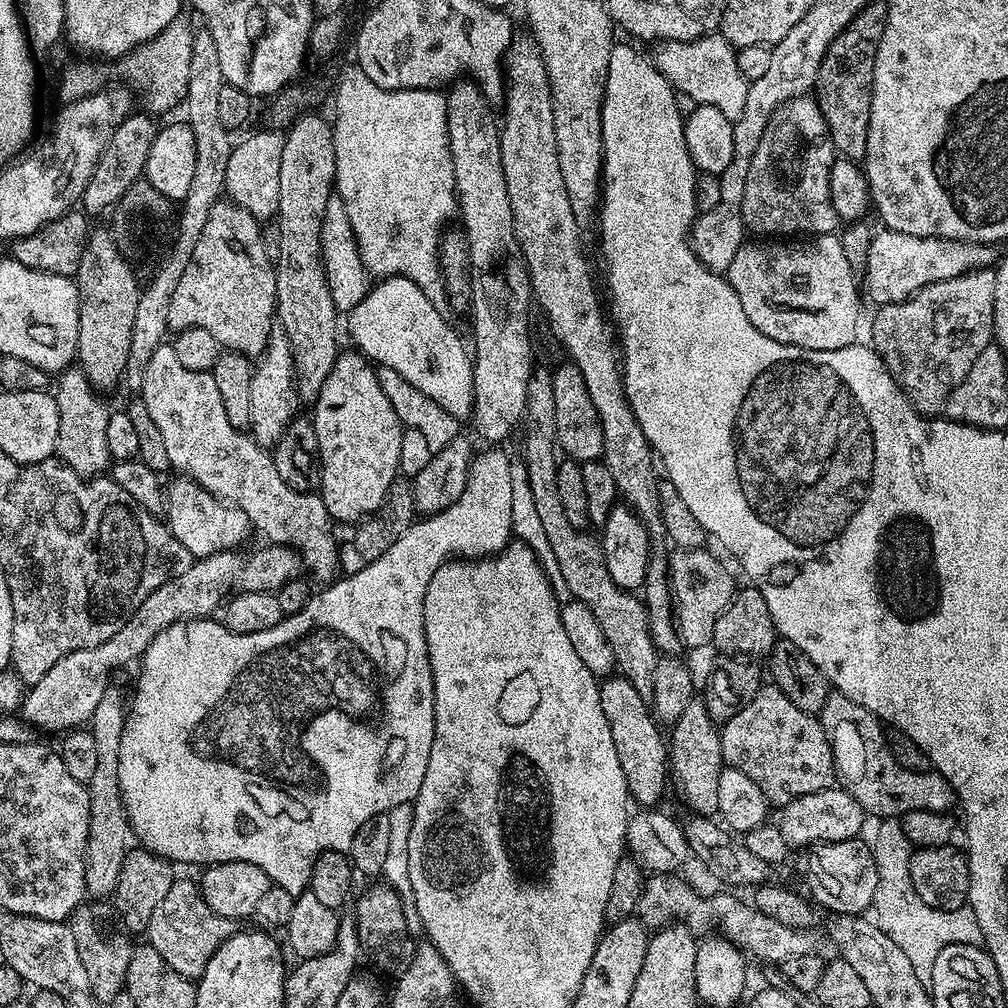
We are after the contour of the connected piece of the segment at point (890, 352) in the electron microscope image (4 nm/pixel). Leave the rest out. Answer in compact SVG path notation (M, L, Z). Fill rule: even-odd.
M991 267L977 268L954 278L946 278L942 282L927 284L909 300L885 304L875 309L871 347L884 359L888 373L921 416L936 418L944 412L954 386L958 386L958 382L966 378L970 366L974 366L974 361L978 359L978 354L982 354L982 350L986 350L986 346L993 343L995 281L996 273Z

